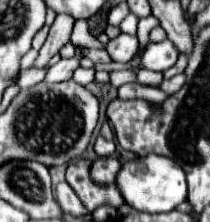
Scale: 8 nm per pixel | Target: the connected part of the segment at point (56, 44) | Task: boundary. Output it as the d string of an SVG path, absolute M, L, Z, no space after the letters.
M57 16L55 18L43 48L39 50L39 56L37 56L35 64L33 64L33 68L47 68L49 66L51 56L59 54L59 50L69 42L71 30L73 30L73 22L75 20L71 20L71 16Z

